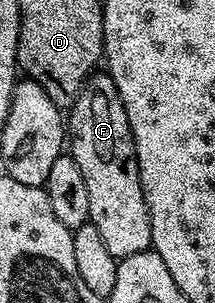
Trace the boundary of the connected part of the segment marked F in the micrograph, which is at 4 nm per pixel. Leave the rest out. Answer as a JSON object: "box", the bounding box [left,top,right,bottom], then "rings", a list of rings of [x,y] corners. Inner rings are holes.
{"box":[66,71,152,259],"rings":[[[97,71],[85,81],[84,89],[66,117],[66,141],[74,163],[78,163],[78,171],[82,171],[82,179],[86,179],[90,198],[89,222],[98,227],[110,255],[119,259],[149,252],[152,228],[140,182],[134,139],[118,87],[114,87],[114,79],[107,72]]]}

